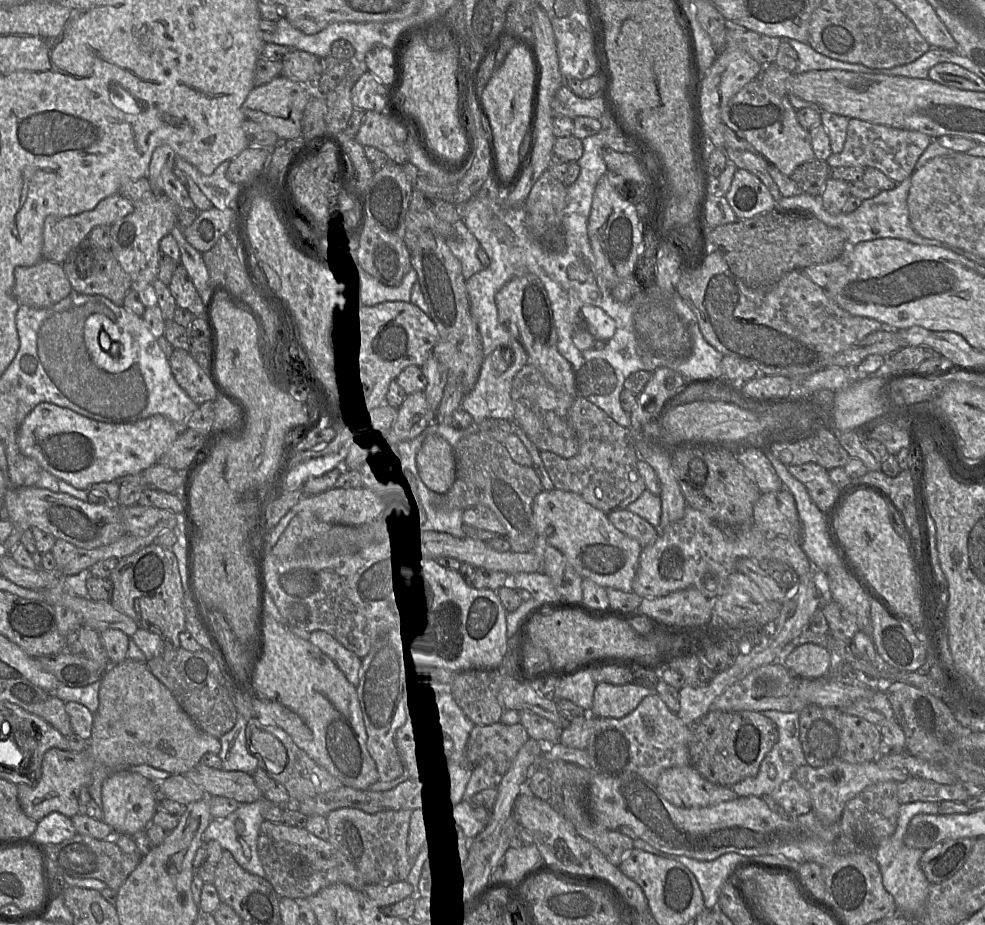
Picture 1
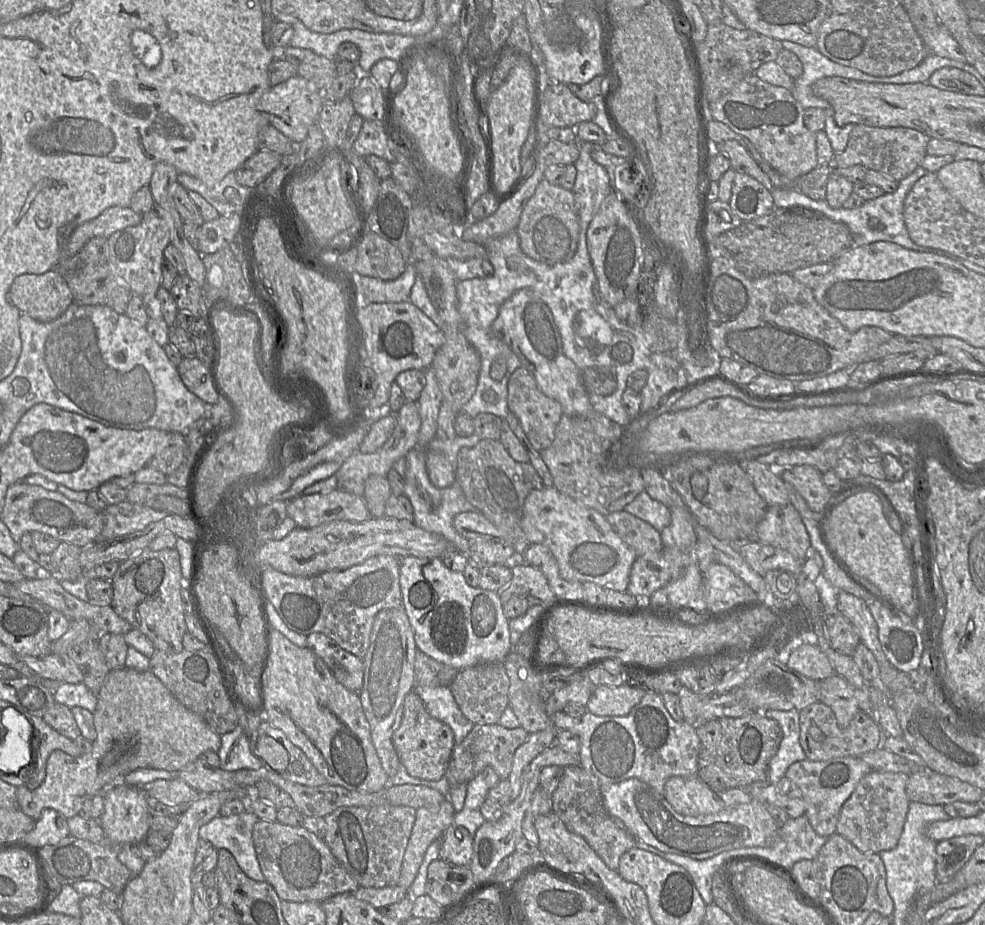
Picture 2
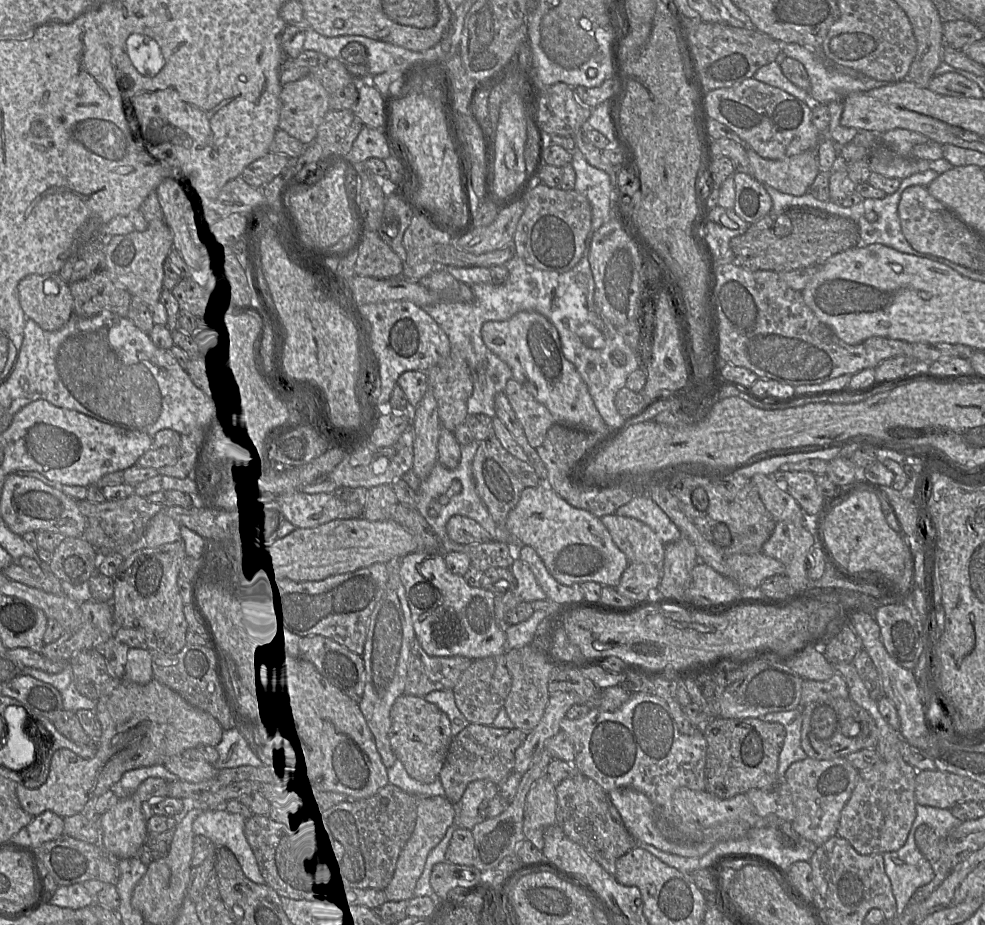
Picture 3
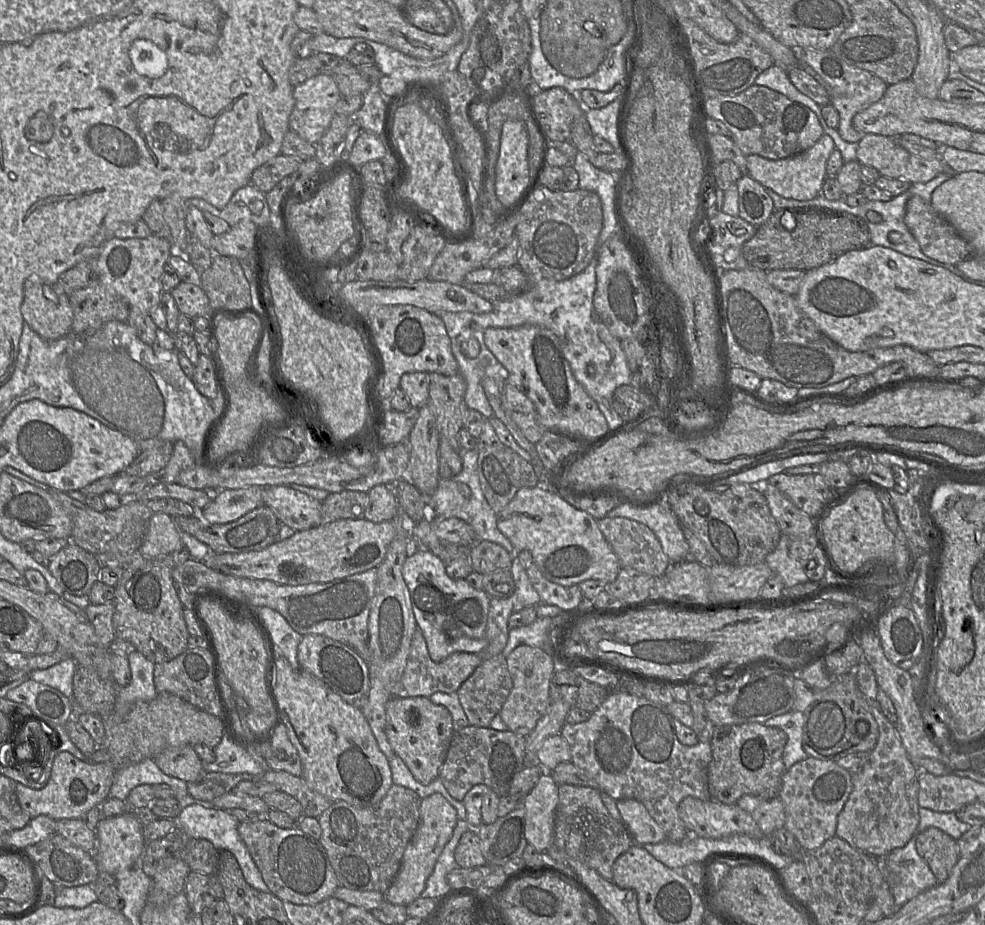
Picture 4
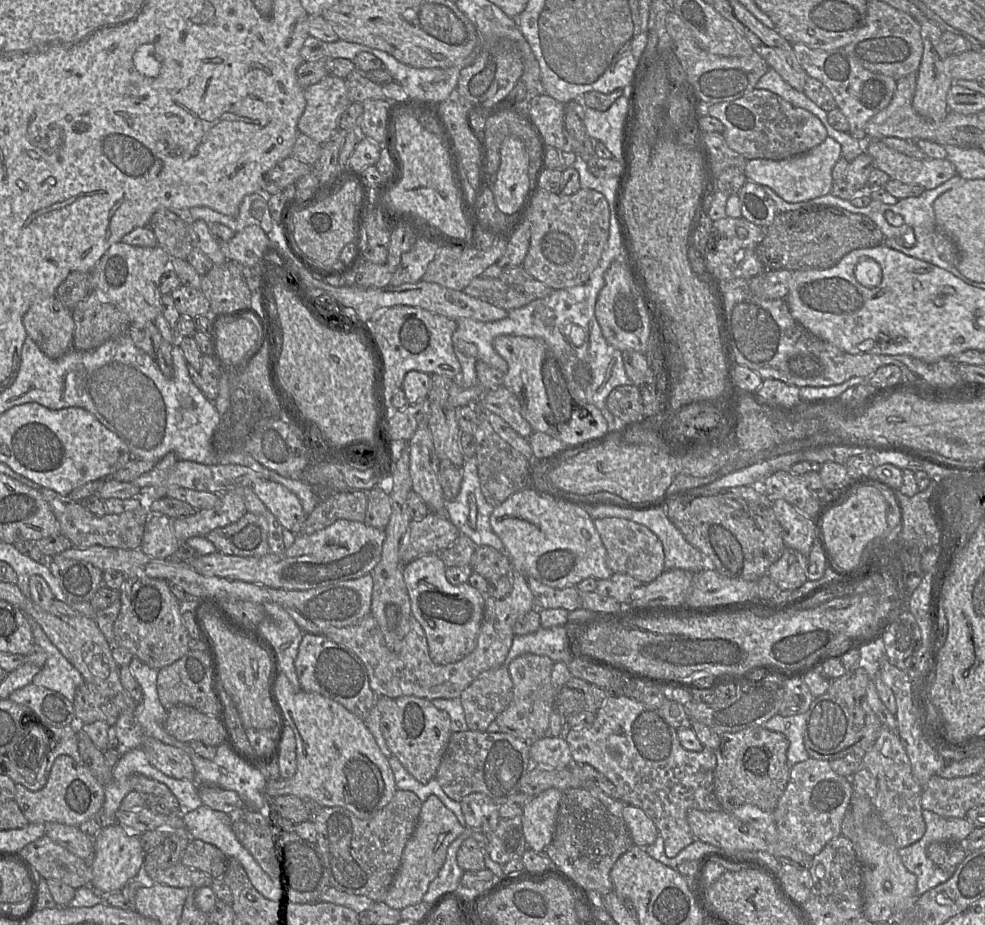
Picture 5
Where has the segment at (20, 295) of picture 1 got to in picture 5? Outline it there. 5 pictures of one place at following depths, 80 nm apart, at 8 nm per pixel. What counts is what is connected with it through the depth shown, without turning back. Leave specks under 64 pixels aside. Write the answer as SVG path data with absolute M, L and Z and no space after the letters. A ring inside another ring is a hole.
M55 295L48 297L40 297L33 301L22 319L27 336L36 340L35 343L41 351L50 359L58 359L73 349L73 335L74 335L74 320L72 311L66 308Z

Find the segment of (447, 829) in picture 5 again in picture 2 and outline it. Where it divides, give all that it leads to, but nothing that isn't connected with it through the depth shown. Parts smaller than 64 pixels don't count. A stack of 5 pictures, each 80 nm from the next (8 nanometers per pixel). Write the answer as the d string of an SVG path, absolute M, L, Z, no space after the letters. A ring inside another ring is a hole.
M448 797L439 807L421 807L416 810L415 822L404 852L397 884L408 890L408 895L428 847L434 841L440 840L446 829L453 824L455 814Z

